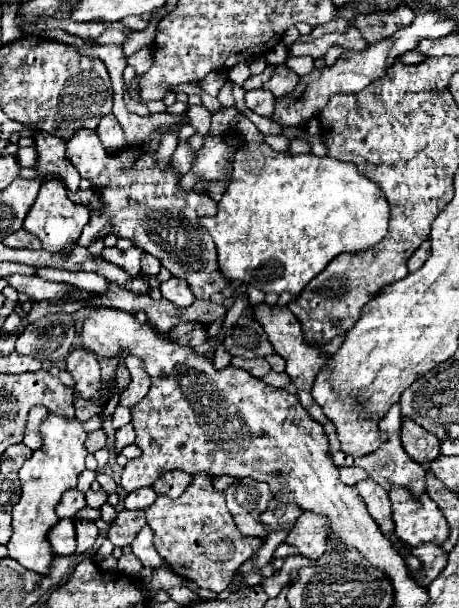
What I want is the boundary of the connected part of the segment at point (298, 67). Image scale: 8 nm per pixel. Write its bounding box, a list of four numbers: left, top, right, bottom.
[286,56,314,77]

